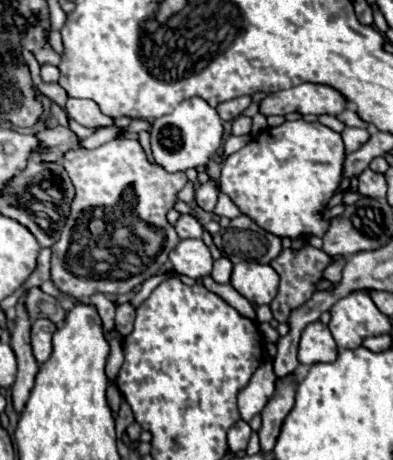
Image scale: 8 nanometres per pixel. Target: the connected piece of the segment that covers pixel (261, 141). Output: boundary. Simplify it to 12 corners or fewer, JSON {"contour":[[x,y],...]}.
{"contour":[[284,122],[222,164],[220,188],[278,238],[322,238],[344,140]]}

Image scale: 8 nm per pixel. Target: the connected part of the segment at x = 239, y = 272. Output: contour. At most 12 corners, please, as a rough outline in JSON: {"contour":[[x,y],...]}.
{"contour":[[240,262],[230,284],[256,306],[270,304],[278,274]]}

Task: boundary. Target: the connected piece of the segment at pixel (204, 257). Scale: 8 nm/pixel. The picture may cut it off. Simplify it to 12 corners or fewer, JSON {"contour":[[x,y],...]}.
{"contour":[[180,240],[170,252],[176,272],[194,280],[212,272],[202,240]]}

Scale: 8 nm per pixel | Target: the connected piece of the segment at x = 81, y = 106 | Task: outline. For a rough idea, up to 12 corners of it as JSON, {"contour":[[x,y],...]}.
{"contour":[[68,98],[70,118],[86,128],[114,124],[94,100]]}

